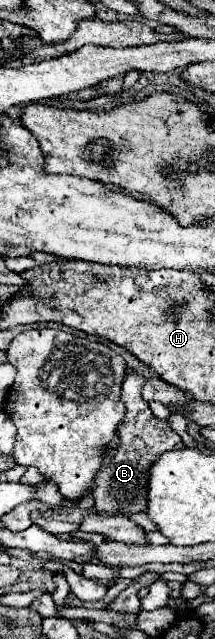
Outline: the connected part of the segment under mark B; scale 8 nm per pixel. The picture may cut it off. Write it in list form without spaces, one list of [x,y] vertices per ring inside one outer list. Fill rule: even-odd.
[[[128,372],[122,382],[122,402],[126,406],[126,416],[118,426],[116,448],[98,470],[94,480],[96,486],[92,490],[94,510],[98,514],[130,516],[136,512],[144,512],[148,508],[148,470],[152,462],[156,462],[162,452],[174,450],[182,442],[166,420],[160,420],[150,412],[148,404],[142,400],[142,384],[144,378],[136,372]]]

